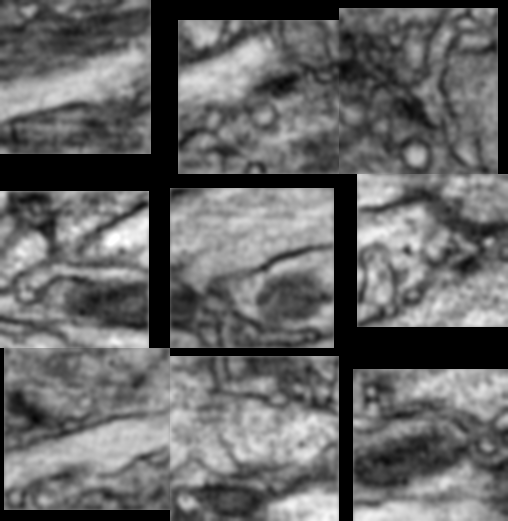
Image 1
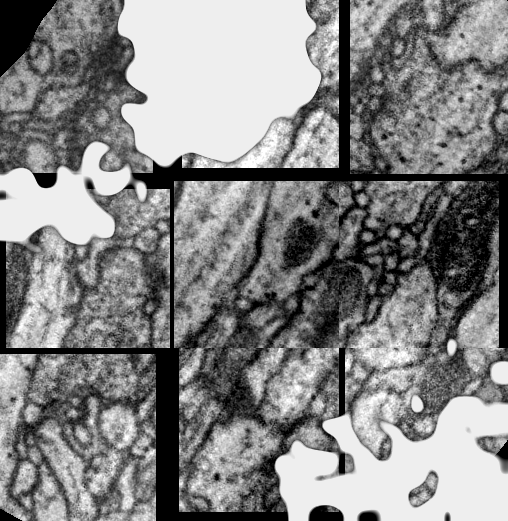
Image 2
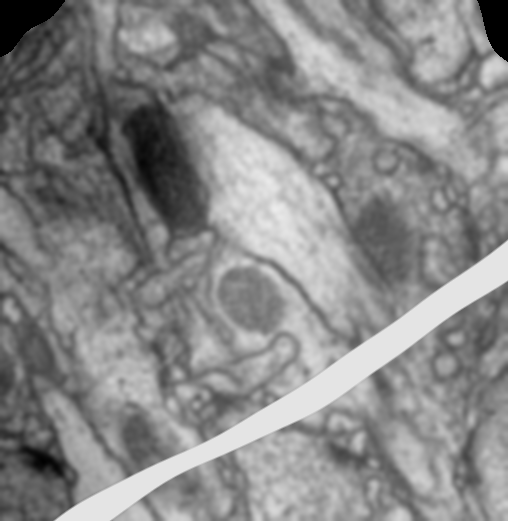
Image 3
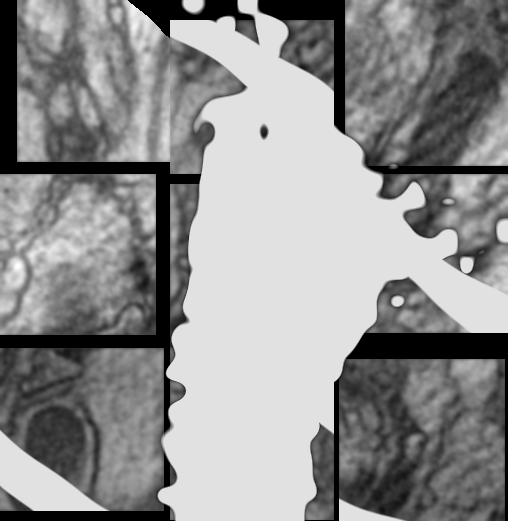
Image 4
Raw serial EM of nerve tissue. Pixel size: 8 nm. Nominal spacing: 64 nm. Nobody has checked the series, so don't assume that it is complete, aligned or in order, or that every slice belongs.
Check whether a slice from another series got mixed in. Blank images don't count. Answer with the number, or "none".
none

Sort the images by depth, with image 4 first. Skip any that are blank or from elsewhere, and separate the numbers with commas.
4, 3, 1, 2

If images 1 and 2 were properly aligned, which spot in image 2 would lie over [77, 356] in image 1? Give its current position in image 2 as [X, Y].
[264, 460]

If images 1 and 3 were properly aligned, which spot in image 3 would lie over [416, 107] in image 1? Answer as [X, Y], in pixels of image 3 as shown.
[487, 339]

